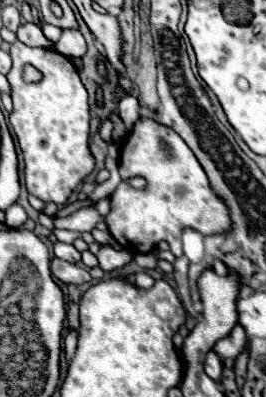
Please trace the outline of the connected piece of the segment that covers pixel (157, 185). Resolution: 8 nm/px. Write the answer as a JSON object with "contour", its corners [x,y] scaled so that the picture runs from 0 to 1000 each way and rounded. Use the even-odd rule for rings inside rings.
{"contour":[[[523,300],[477,360],[462,365],[447,441],[462,456],[410,496],[417,531],[402,547],[380,547],[365,526],[297,526],[252,547],[207,547],[207,567],[222,577],[267,577],[312,587],[312,582],[350,582],[372,557],[402,557],[417,592],[500,642],[560,637],[590,622],[598,607],[628,607],[658,647],[688,642],[680,587],[695,572],[741,577],[763,592],[861,587],[876,577],[861,516],[838,506],[831,491],[816,491],[801,471],[786,471],[778,436],[763,431],[733,385],[635,320],[571,300]],[[662,363],[673,363],[673,375],[658,375],[669,373]],[[500,441],[538,441],[560,456],[560,471],[500,476],[492,466],[477,466],[477,451]],[[763,511],[778,511],[778,521],[801,521],[801,547],[733,547],[763,542],[771,531]]]}

